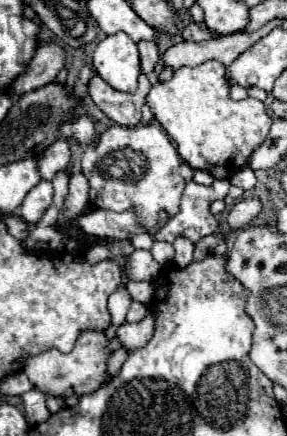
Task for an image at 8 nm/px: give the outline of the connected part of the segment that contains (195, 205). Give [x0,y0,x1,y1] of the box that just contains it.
[152,181,230,243]

